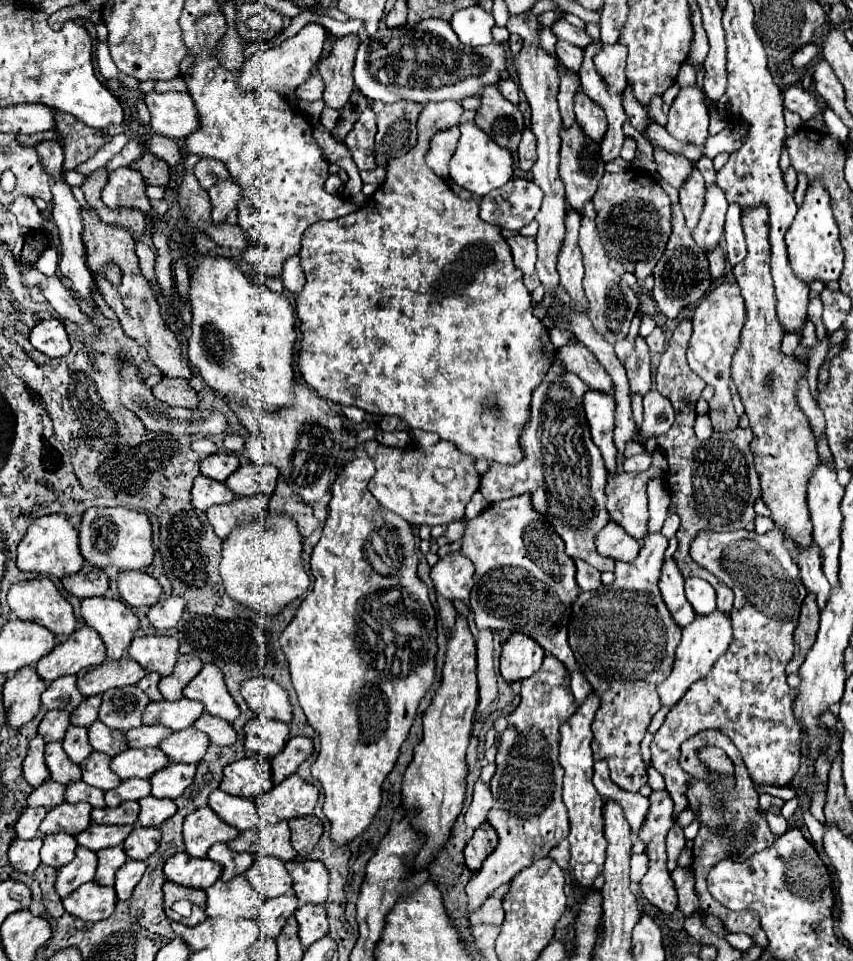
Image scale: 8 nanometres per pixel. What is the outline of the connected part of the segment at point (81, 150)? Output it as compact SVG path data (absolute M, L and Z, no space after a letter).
M56 110L56 132L62 140L62 148L66 154L66 170L72 170L92 158L98 148L110 140L108 134L86 126L78 118L72 118L62 110Z

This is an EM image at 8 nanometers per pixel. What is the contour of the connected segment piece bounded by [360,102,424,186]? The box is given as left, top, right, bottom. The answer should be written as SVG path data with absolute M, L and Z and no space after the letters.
M374 102L372 110L376 112L378 134L376 134L376 162L378 168L370 172L362 172L362 182L372 182L380 186L386 174L386 162L396 156L404 156L416 144L416 122L422 112L422 104L416 102Z

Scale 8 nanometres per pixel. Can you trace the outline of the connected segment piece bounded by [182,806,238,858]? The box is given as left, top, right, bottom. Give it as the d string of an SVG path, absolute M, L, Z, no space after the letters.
M208 806L198 808L184 820L184 846L194 858L206 858L206 852L216 842L230 842L238 836L238 830L220 822L216 812Z

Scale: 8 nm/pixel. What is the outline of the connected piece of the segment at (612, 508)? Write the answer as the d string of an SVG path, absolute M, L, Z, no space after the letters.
M656 446L654 454L652 454L652 466L644 474L628 474L628 472L618 472L618 470L608 474L608 482L606 482L606 488L604 488L608 514L618 526L622 526L636 540L642 540L646 536L646 532L648 532L648 480L666 474L666 470L668 470L668 464L666 464L664 452L660 452L660 446Z

